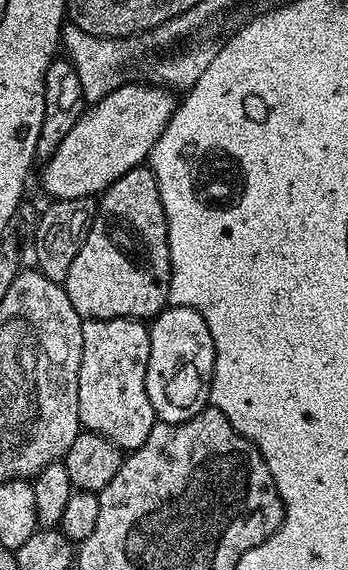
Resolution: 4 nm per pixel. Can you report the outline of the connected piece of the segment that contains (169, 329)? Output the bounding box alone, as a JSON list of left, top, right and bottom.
[147,306,215,423]

